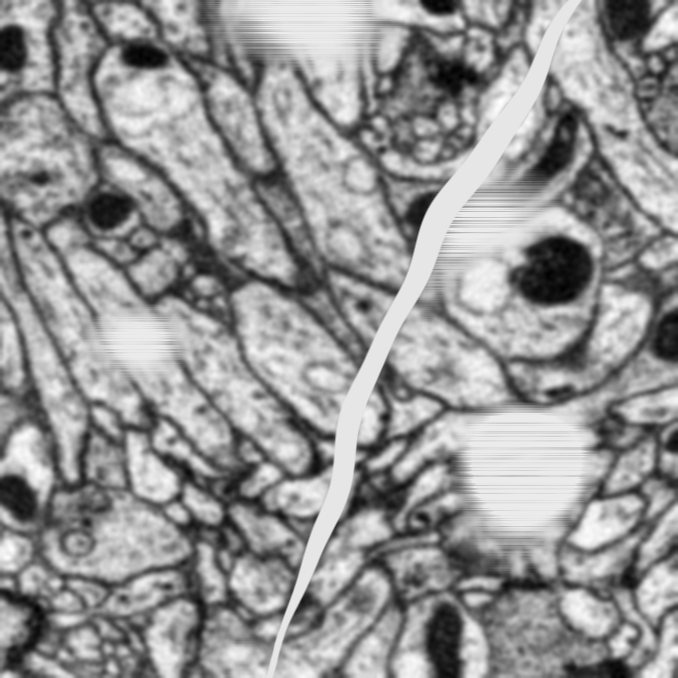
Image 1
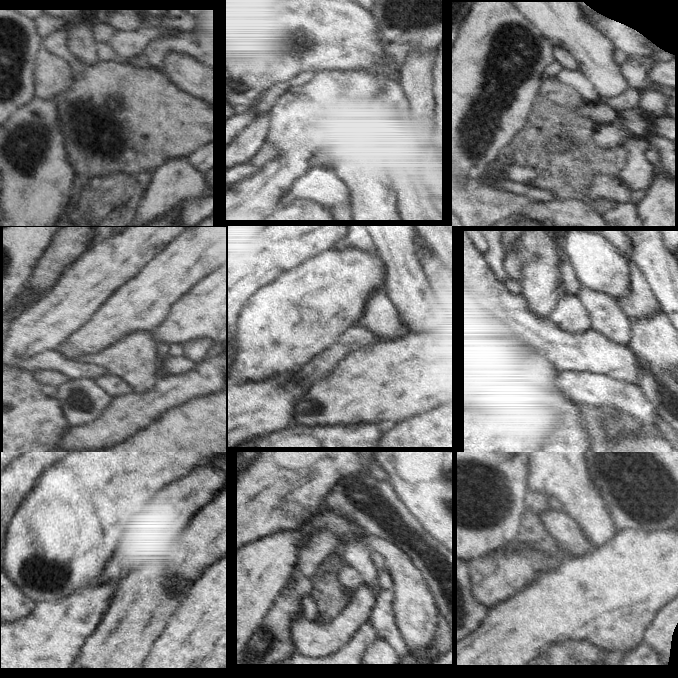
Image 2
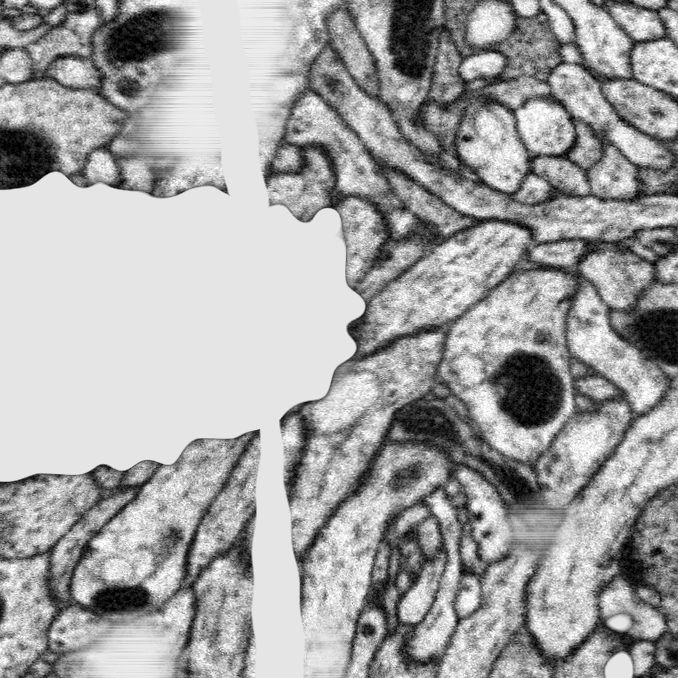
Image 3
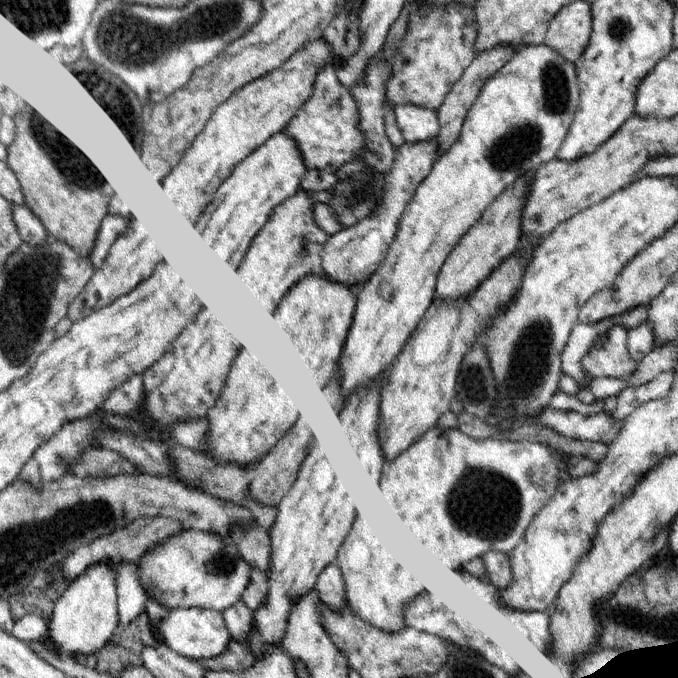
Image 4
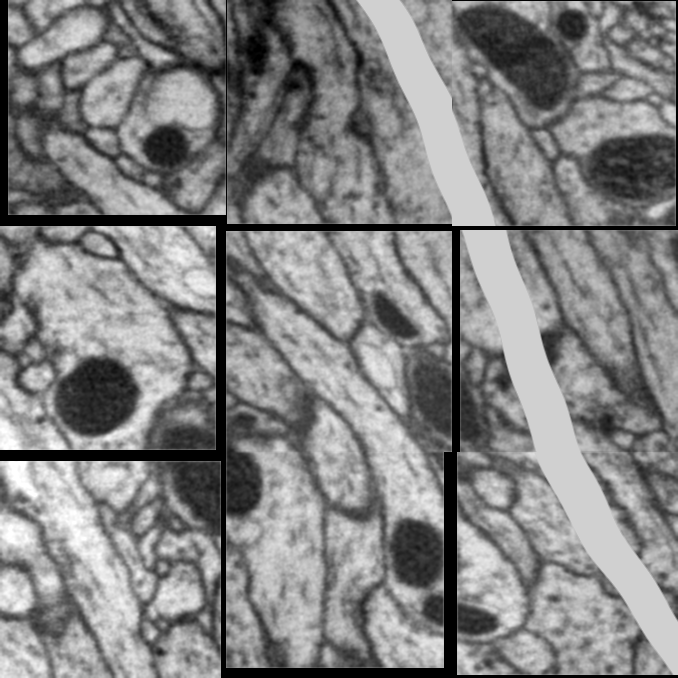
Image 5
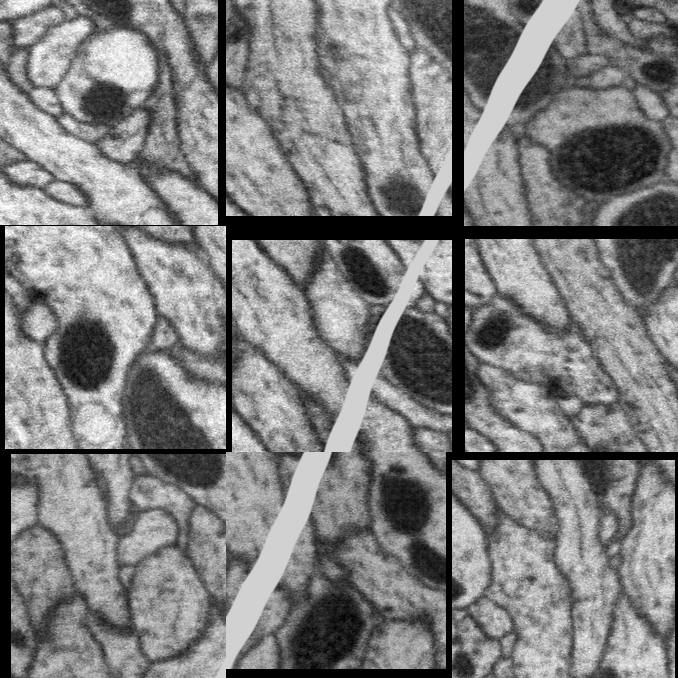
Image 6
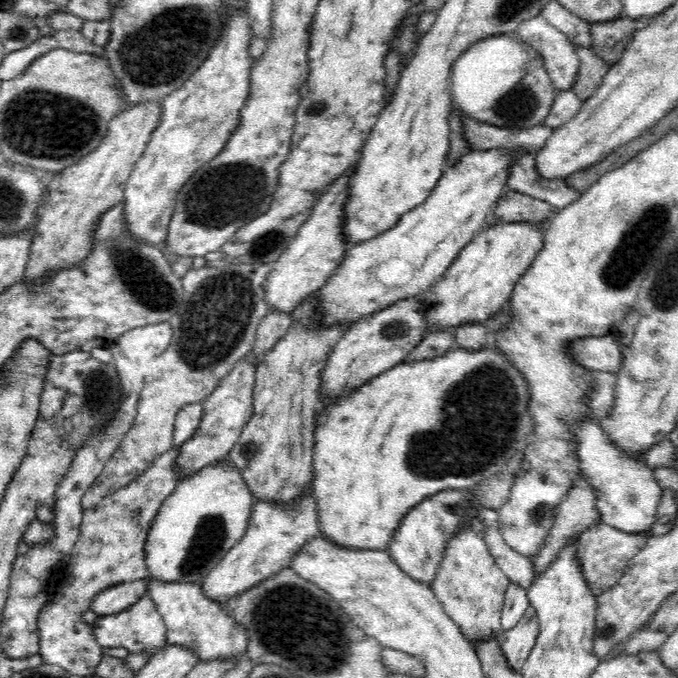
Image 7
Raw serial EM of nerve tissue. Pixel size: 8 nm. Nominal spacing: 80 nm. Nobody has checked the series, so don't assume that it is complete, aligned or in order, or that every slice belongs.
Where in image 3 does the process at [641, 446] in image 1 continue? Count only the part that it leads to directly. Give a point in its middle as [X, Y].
[562, 176]

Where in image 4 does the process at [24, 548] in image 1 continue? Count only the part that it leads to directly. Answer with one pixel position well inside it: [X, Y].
[12, 99]

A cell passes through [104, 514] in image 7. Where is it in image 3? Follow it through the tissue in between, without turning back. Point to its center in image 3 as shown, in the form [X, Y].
[5, 613]

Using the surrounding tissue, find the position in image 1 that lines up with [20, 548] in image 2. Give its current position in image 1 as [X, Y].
[117, 71]

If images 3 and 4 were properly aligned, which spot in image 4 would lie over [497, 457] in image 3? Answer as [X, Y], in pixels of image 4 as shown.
[537, 448]

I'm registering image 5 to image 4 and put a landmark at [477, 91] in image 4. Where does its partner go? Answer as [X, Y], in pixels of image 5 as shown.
[514, 557]

